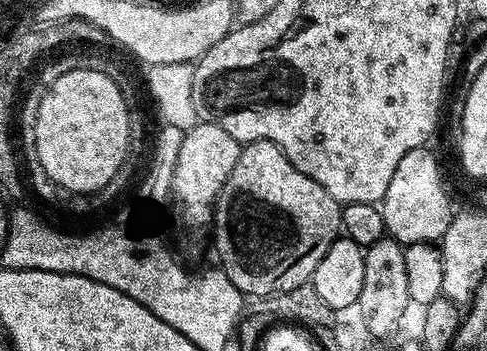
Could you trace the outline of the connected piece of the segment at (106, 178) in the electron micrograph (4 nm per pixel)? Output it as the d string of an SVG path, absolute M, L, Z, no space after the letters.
M76 69L56 77L52 86L42 91L42 100L32 121L32 134L36 137L36 153L44 173L67 193L89 193L108 185L120 169L129 151L129 111L122 92L112 77L93 69Z

